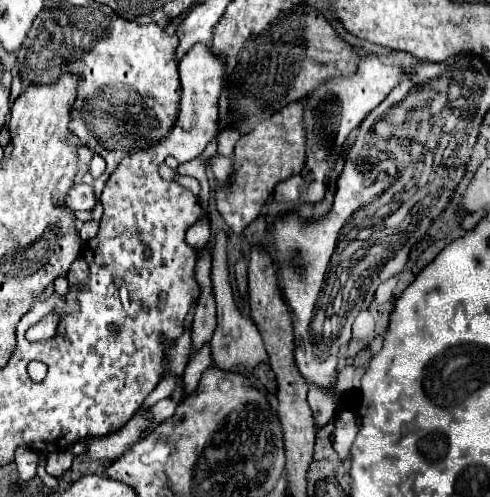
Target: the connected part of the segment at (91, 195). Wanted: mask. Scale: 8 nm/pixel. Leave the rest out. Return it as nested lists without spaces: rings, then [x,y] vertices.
[[[76,183],[66,197],[66,203],[76,211],[94,211],[94,207],[96,207],[94,187],[86,185],[86,183]]]

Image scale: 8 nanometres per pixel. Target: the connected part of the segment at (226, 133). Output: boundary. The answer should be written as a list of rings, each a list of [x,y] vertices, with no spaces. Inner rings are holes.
[[[226,127],[222,129],[222,133],[218,135],[218,155],[224,155],[224,157],[230,157],[234,153],[234,145],[236,141],[240,139],[240,131],[234,129],[234,127]]]

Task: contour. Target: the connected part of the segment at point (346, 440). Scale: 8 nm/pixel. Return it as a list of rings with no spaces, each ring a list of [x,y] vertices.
[[[338,411],[336,419],[334,419],[334,433],[330,439],[332,439],[332,445],[338,451],[340,459],[348,457],[356,433],[358,433],[356,413],[354,411]]]

